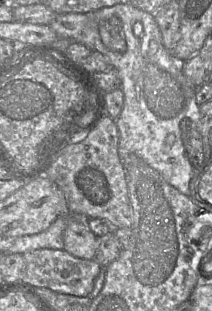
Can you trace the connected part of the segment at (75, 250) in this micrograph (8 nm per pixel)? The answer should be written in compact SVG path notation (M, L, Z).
M68 216L68 224L63 234L64 250L75 257L94 260L96 235L88 228L86 220L78 216Z

